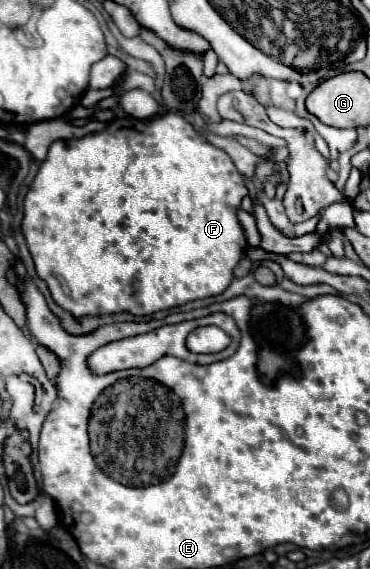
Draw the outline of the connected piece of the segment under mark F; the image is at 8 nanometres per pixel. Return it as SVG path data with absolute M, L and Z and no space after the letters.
M175 113L157 115L151 121L137 121L133 117L123 117L107 123L105 131L91 133L83 139L69 139L69 141L55 141L49 147L49 155L43 161L39 173L35 175L29 193L23 201L23 221L21 231L27 241L29 253L35 261L37 275L47 283L51 299L65 311L69 311L75 319L81 319L81 315L107 315L107 313L128 312L135 316L149 316L167 307L177 307L187 301L205 299L221 295L233 281L233 269L241 261L241 257L247 251L247 239L245 233L237 221L237 209L241 205L241 199L249 195L245 181L237 167L233 165L231 157L207 143L183 117Z

